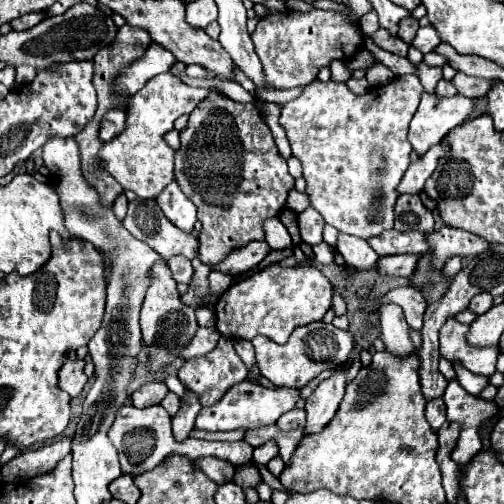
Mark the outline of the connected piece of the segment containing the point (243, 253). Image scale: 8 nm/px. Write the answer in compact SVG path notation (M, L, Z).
M250 241L244 249L234 249L228 257L224 257L224 261L220 261L220 265L212 265L210 269L226 275L242 275L256 269L268 253L270 247L266 241Z

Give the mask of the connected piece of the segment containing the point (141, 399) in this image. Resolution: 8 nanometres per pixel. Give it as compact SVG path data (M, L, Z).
M154 381L154 383L148 383L148 385L140 387L138 391L134 391L130 395L130 403L134 407L150 407L150 405L160 403L166 393L168 393L168 387L160 381Z

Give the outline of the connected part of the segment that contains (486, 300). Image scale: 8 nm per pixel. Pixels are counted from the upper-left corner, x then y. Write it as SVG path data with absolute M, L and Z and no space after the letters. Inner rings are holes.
M490 293L476 295L476 297L470 301L470 305L468 305L468 309L470 309L472 313L476 313L476 315L484 313L484 311L490 309L490 307L492 307L492 295L490 295Z

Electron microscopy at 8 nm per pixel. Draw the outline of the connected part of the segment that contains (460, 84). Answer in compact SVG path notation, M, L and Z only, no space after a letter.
M456 73L456 77L452 79L452 85L458 89L460 95L464 95L468 99L476 99L490 89L490 81L470 77L470 75L464 75L464 73Z

